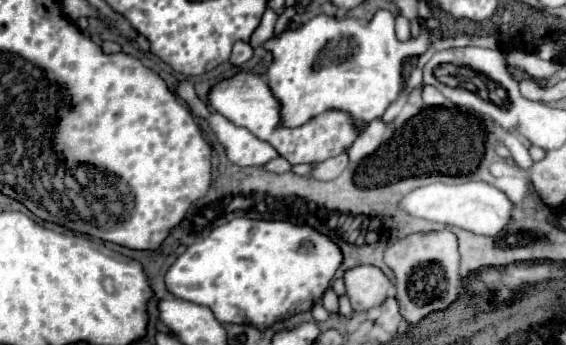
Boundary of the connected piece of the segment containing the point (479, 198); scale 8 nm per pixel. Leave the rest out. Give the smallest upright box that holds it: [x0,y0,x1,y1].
[398,183,512,235]

